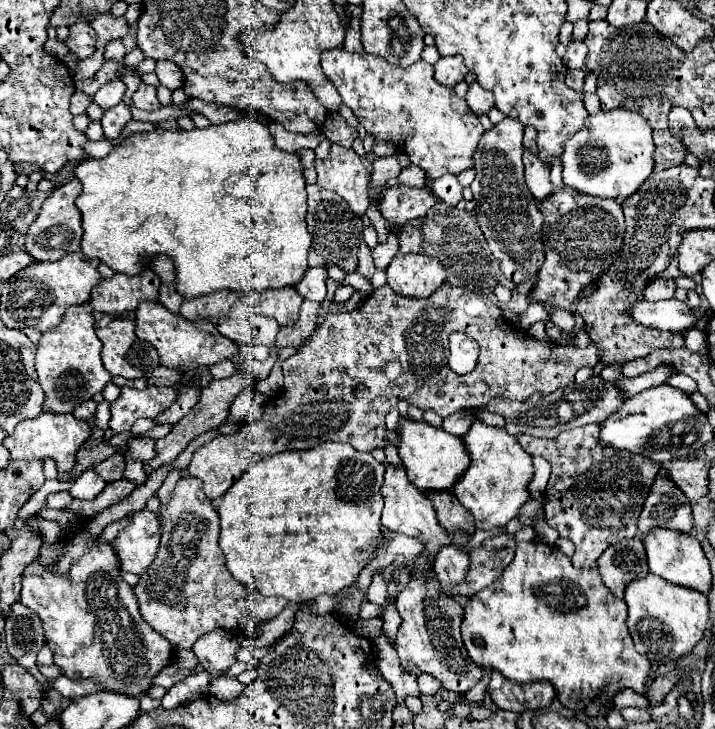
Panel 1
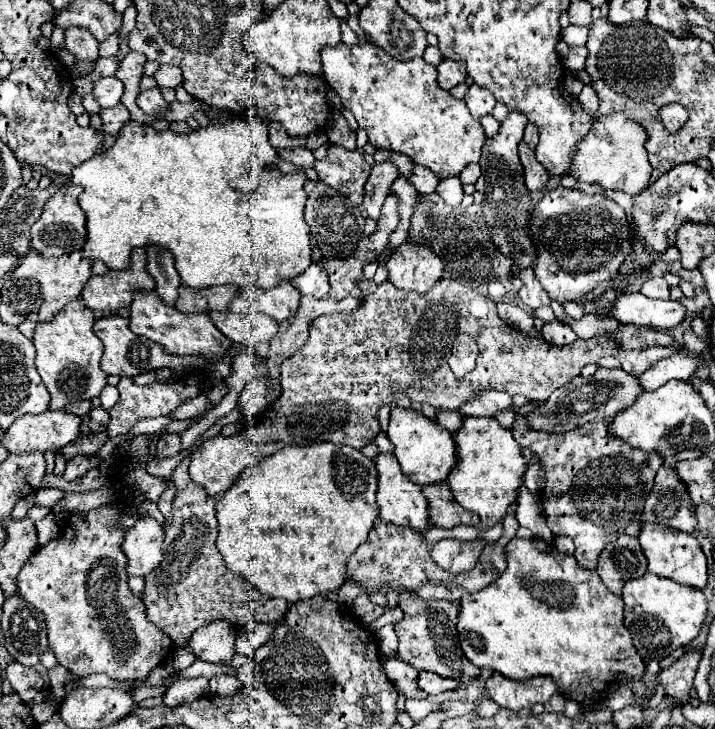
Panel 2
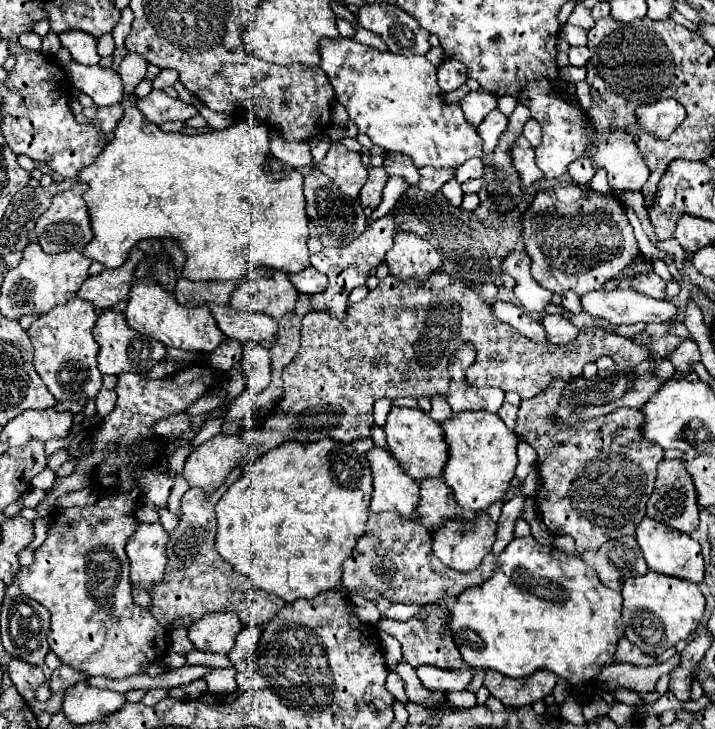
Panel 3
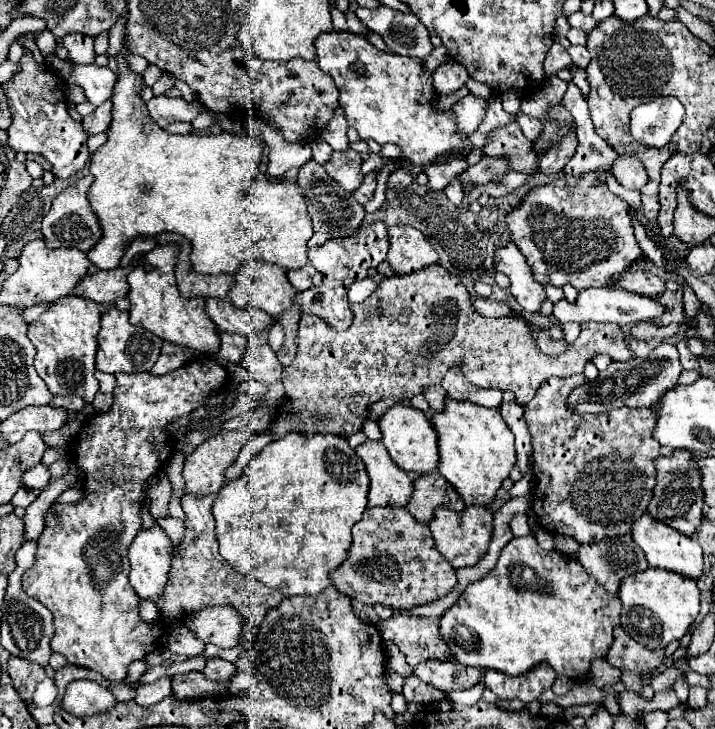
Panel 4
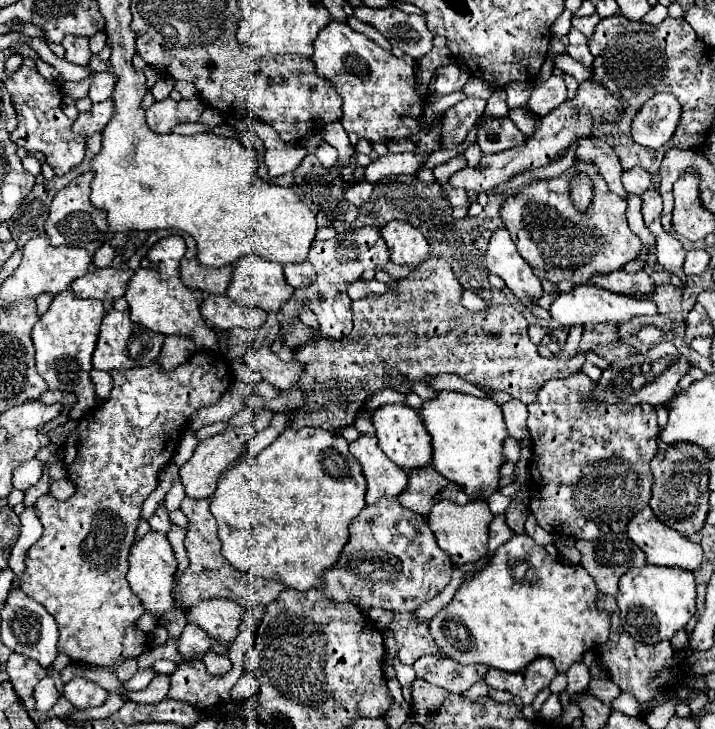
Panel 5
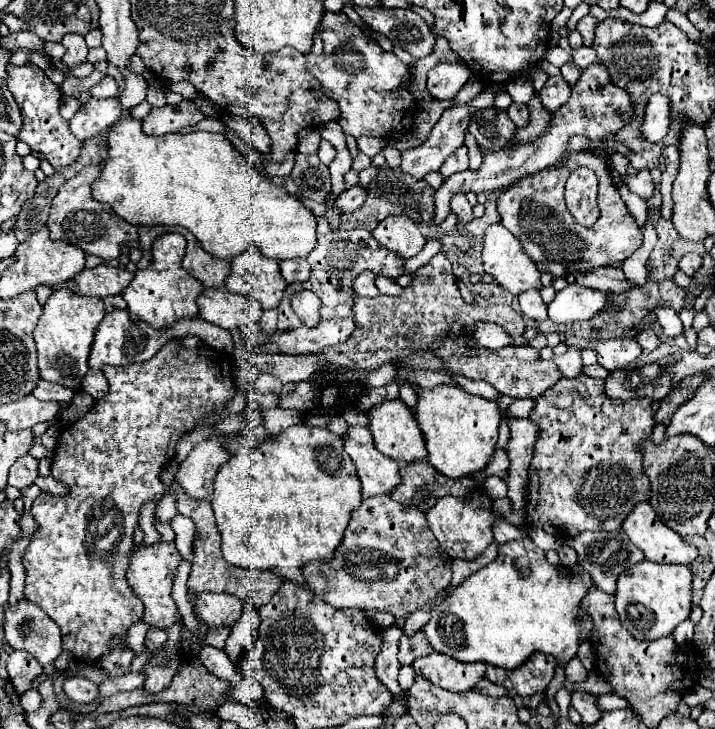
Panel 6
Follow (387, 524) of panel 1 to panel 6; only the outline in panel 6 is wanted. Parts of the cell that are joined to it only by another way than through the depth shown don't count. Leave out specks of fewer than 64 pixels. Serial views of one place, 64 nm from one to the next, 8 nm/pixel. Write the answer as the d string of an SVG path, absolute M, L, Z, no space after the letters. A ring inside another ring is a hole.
M350 426L344 450L358 468L364 498L382 494L388 496L400 484L398 462L376 450L372 432L368 432L368 428Z

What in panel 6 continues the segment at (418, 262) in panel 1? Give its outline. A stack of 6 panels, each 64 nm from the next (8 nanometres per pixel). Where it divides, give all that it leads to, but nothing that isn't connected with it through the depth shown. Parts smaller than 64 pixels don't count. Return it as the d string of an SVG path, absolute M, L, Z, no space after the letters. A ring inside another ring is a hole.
M406 216L386 218L372 234L384 248L396 252L404 260L416 256L426 244L426 238L418 230L418 226Z

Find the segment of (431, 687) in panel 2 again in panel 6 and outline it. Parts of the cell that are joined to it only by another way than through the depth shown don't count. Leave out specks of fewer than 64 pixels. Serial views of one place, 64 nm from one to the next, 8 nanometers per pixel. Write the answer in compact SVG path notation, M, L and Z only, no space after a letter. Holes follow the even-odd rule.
M428 654L424 658L416 658L412 668L416 674L424 676L432 684L446 688L450 692L466 692L476 686L480 678L484 678L486 666L484 664L464 664L458 660L452 660L444 654Z

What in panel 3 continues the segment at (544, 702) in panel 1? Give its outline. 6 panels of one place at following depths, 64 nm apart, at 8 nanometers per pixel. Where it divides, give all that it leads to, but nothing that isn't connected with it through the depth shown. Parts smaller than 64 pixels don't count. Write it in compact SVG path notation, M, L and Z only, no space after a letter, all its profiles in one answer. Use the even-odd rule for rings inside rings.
M488 672L484 686L488 688L488 692L498 698L504 706L508 708L520 708L538 700L544 700L546 696L552 694L554 686L556 686L556 676L552 676L552 672L534 672L532 676L526 676L524 680L516 680L516 678L508 678L500 672Z

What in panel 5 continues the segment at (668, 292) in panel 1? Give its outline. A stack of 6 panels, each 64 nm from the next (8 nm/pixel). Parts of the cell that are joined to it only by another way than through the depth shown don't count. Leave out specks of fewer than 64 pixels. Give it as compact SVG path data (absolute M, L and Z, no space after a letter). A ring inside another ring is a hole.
M618 270L618 272L604 274L604 276L594 276L592 282L600 288L606 288L606 290L618 292L618 294L654 294L654 290L656 290L656 284L646 274L646 270L640 270L636 274Z

